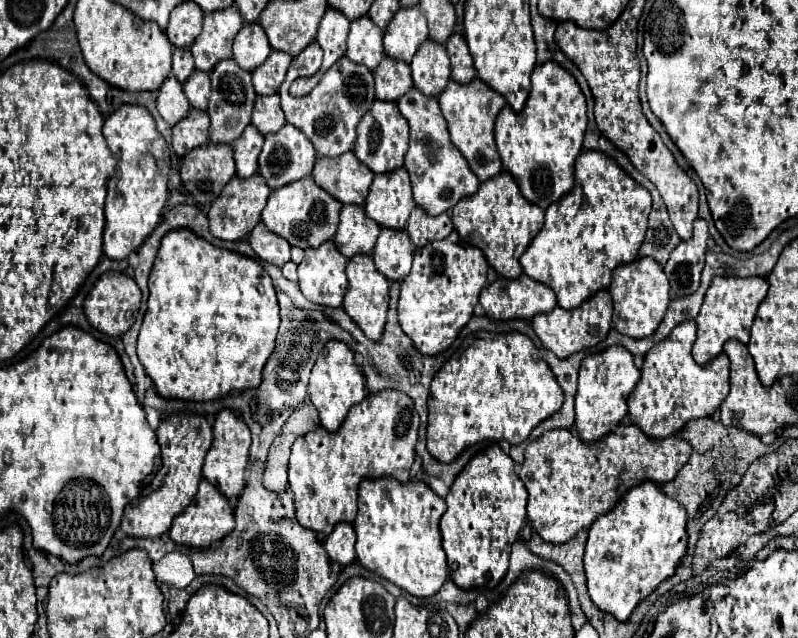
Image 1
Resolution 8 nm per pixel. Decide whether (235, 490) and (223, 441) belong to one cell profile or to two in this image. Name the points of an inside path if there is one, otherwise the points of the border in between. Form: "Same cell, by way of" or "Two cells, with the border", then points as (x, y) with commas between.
Same cell, by way of (235, 462)

